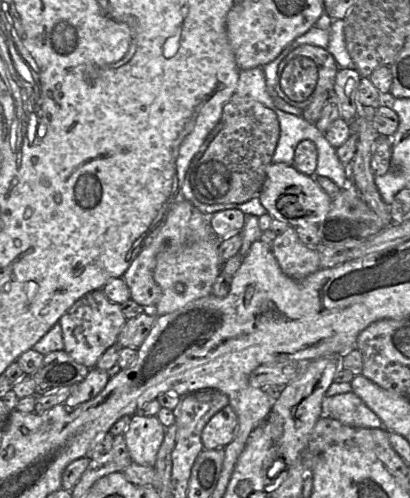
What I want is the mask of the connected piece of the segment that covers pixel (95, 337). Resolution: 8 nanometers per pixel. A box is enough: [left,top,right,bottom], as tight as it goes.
[59,289,126,369]

